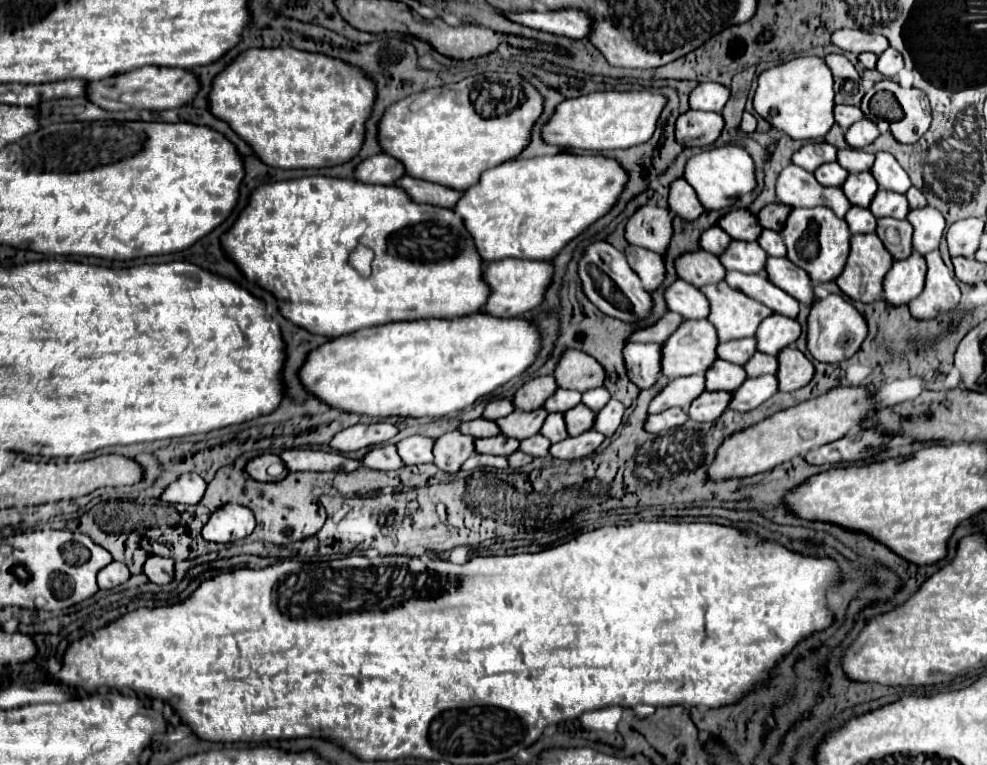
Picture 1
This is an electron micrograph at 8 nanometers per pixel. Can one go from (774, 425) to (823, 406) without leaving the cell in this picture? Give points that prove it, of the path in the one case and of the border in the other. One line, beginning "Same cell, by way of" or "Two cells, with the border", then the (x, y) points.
Same cell, by way of (800, 414)

